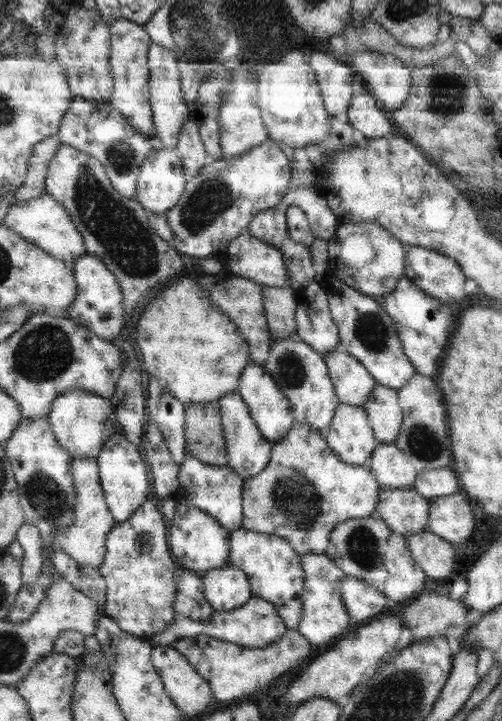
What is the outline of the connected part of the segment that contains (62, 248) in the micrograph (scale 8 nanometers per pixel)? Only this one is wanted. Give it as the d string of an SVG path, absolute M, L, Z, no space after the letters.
M44 191L40 196L12 204L5 214L2 225L39 246L44 252L50 253L50 256L57 257L58 260L71 263L86 253L84 237L74 226L66 209L48 192Z

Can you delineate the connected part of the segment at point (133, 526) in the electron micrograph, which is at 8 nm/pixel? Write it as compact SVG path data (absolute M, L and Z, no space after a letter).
M144 501L128 521L117 523L106 538L104 563L98 567L106 584L106 603L98 606L101 616L109 616L128 634L149 640L154 633L166 630L177 615L174 610L174 562L166 541L166 528L160 505L154 501Z

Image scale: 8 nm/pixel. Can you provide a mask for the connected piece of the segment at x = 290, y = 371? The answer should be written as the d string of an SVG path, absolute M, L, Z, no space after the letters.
M291 337L284 342L274 342L265 361L266 364L263 366L265 371L278 388L281 388L286 398L290 399L294 407L295 420L323 433L330 424L339 403L323 355L304 341Z

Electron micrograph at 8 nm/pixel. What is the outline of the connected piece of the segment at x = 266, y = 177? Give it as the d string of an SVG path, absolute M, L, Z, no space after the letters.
M268 138L241 155L205 164L198 176L186 179L181 199L165 213L173 234L168 244L184 256L224 257L231 240L246 230L257 212L274 208L287 197L290 166L282 149Z

